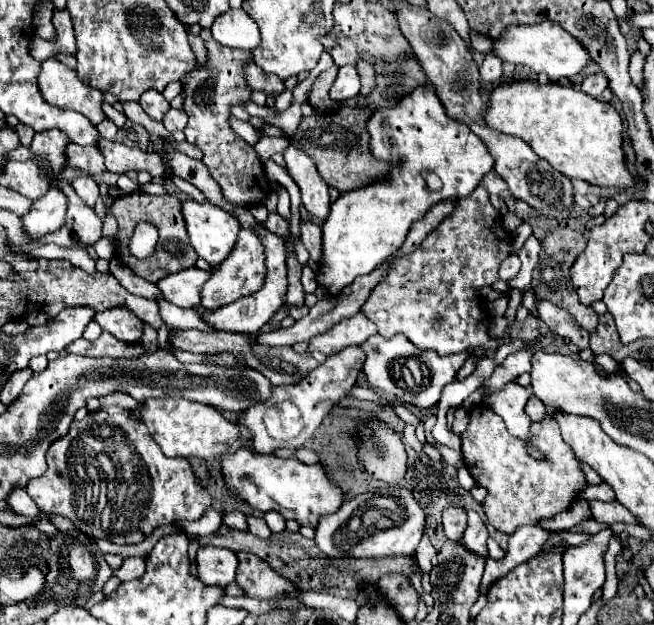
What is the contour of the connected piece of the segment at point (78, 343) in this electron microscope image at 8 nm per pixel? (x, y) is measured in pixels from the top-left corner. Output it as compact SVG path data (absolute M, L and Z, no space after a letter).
M102 331L102 335L94 341L88 343L86 339L78 339L72 345L66 347L66 353L78 353L78 355L88 355L88 357L112 357L112 359L136 359L144 355L144 345L142 343L120 343L114 335L108 335L108 331Z

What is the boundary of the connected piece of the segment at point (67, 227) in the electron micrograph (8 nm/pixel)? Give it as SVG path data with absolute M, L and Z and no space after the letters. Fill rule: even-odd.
M58 181L58 187L68 195L66 223L58 231L48 233L48 235L40 237L40 241L32 243L32 249L38 249L40 245L46 245L46 243L56 243L64 249L70 249L76 243L94 245L102 237L100 217L94 213L94 209L90 209L86 203L82 203L82 199L74 193L70 183ZM74 235L76 235L76 239L74 239Z

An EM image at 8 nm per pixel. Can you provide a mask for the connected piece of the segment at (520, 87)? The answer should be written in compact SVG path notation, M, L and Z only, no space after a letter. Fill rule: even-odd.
M518 81L518 83L504 83L490 95L490 107L484 113L488 127L502 131L506 135L514 135L524 139L536 155L546 159L556 171L570 179L582 179L596 187L610 187L610 189L632 189L636 187L638 179L626 167L626 155L622 149L622 131L624 123L620 113L610 105L596 97L586 95L584 91L568 85L546 83L540 85L536 81Z

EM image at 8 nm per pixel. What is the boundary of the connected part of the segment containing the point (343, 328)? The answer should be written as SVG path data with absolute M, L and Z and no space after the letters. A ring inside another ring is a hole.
M356 313L354 317L342 319L338 325L328 329L326 333L312 337L308 351L310 353L320 351L328 357L328 355L334 355L346 347L360 345L372 335L376 335L374 323L370 323L370 319L366 319L364 313Z

